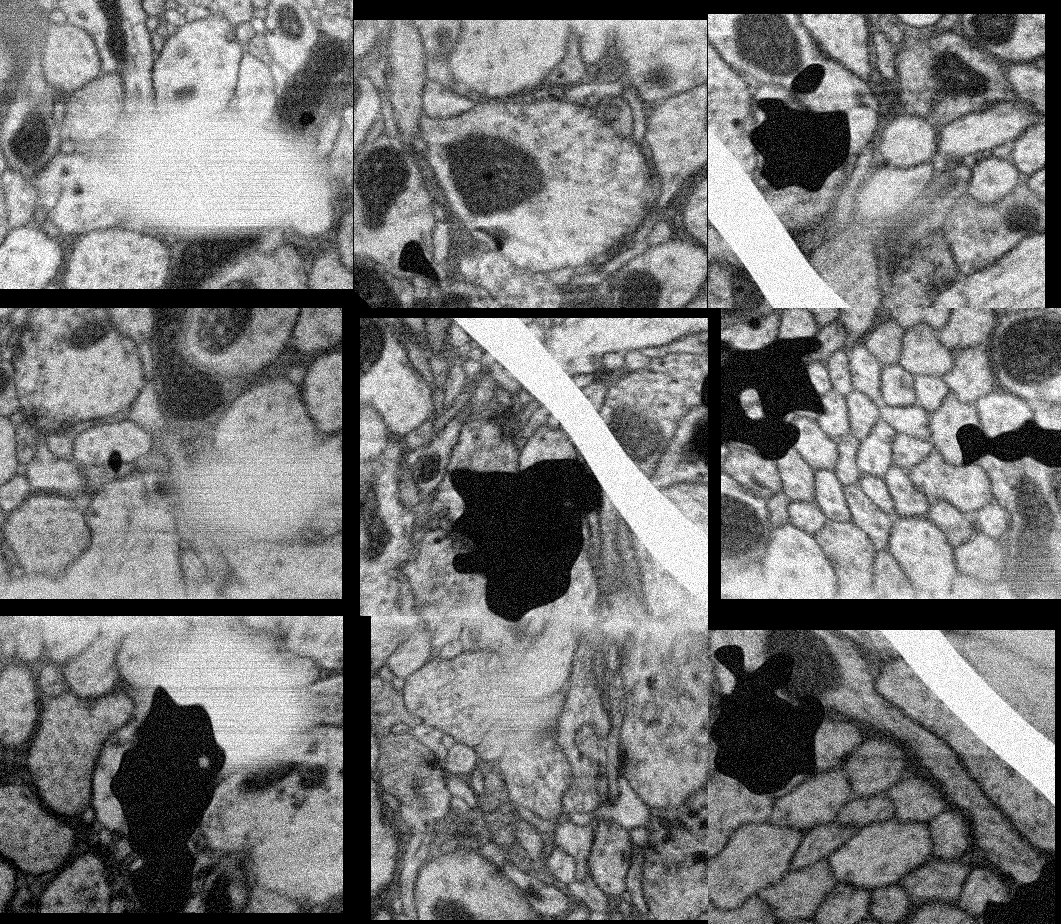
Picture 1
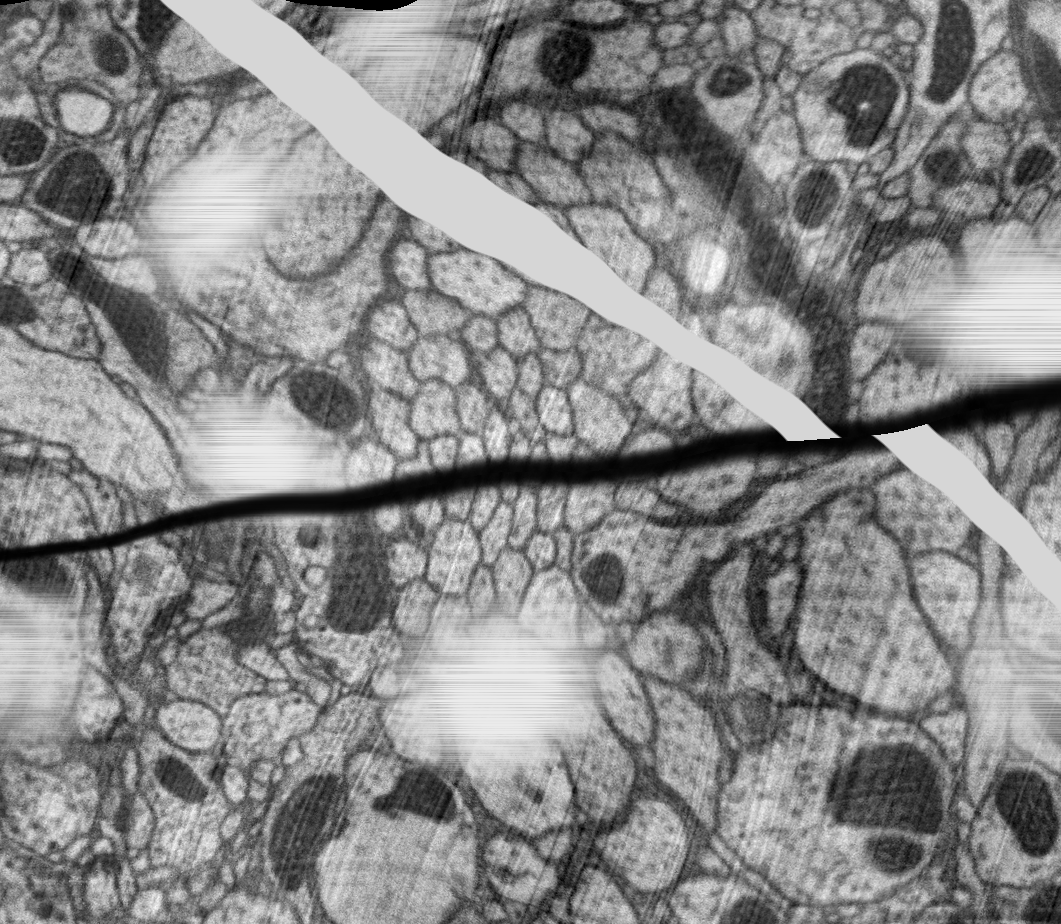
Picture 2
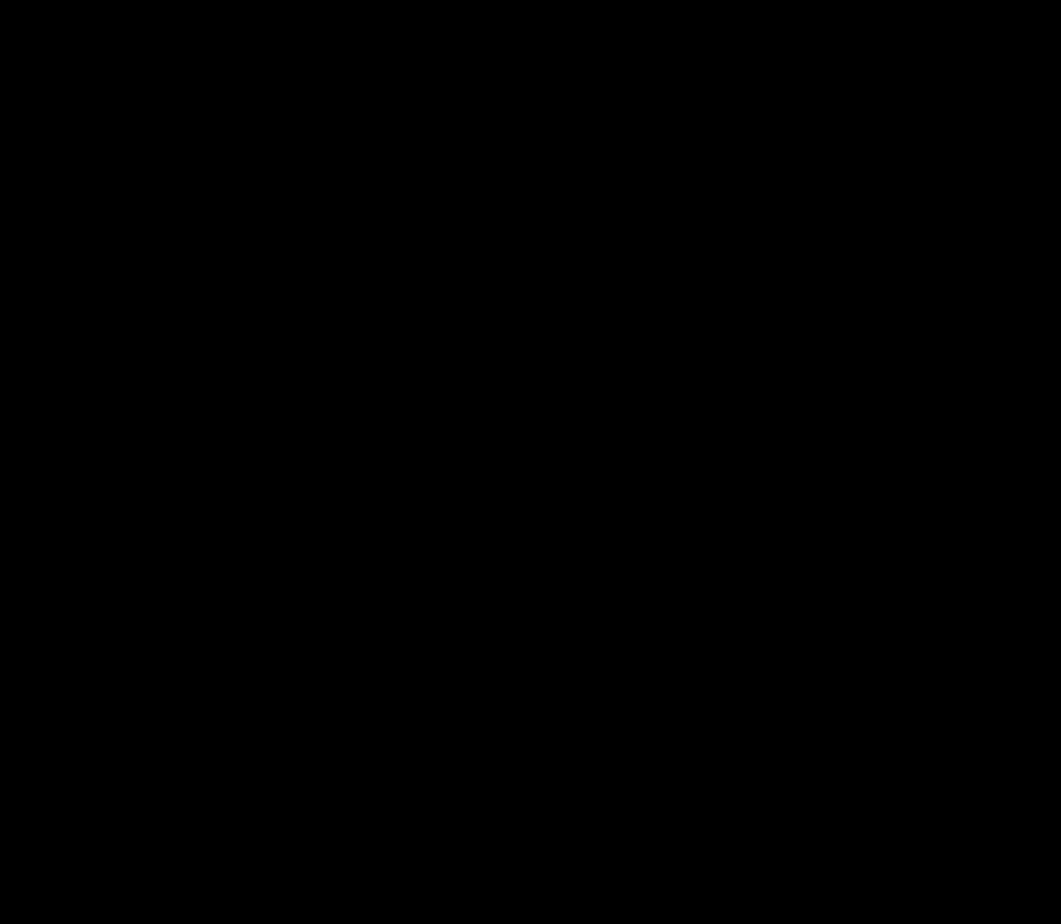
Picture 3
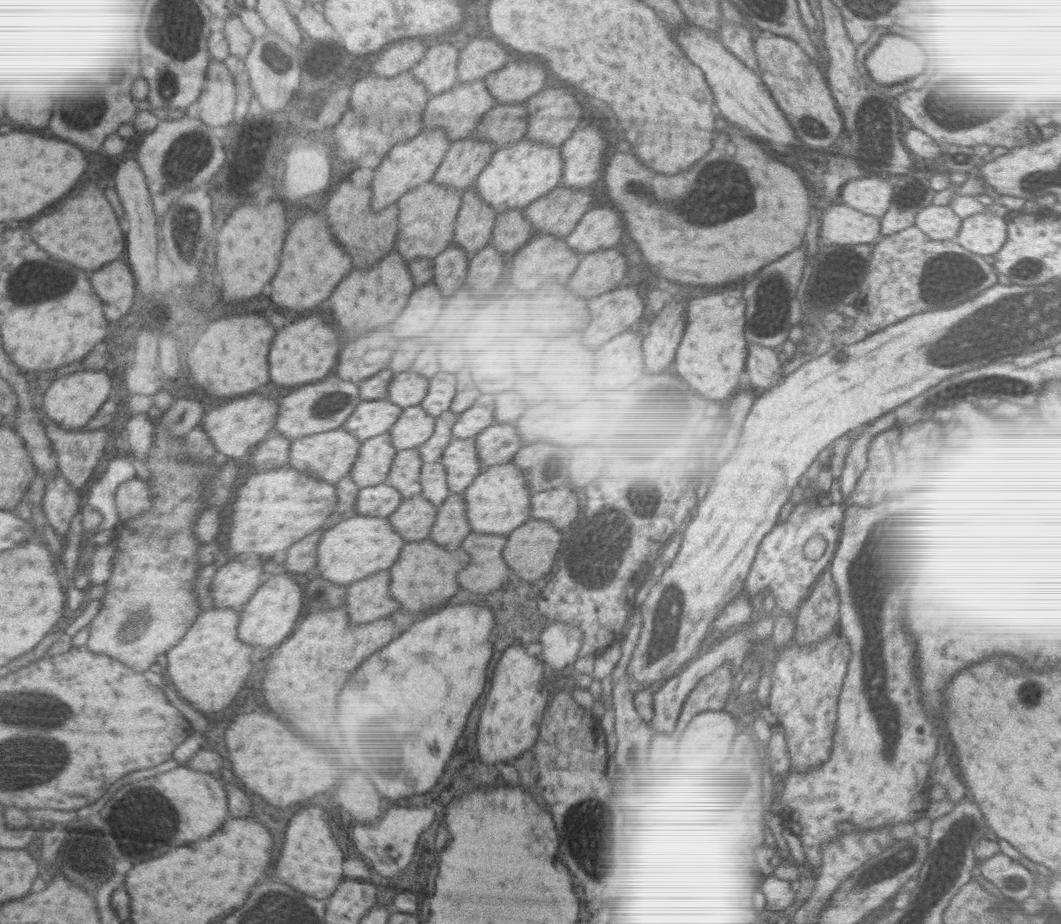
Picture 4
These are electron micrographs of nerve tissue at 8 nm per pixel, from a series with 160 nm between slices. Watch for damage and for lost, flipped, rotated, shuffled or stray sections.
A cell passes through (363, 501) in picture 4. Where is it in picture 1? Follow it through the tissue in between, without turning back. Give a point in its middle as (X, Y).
(807, 516)

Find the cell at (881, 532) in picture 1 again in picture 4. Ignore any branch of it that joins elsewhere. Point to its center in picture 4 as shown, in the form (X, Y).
(433, 479)

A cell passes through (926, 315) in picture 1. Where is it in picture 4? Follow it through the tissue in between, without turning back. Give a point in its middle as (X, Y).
(541, 260)

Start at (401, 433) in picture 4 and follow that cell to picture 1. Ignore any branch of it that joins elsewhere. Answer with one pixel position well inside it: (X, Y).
(816, 447)

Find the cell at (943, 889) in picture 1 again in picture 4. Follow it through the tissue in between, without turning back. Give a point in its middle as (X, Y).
(559, 212)

